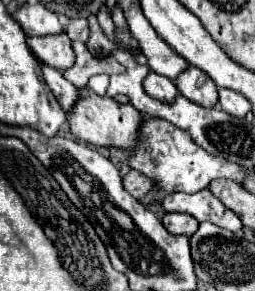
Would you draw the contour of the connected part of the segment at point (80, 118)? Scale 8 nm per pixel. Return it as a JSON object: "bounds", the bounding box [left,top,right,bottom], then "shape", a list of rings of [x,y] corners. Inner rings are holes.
{"bounds":[69,90,141,152],"shape":[[[79,90],[79,98],[69,110],[69,130],[79,140],[93,146],[115,146],[127,152],[133,152],[133,144],[137,144],[137,124],[141,124],[141,114],[131,104],[117,104],[109,96],[97,96],[93,90]]]}

